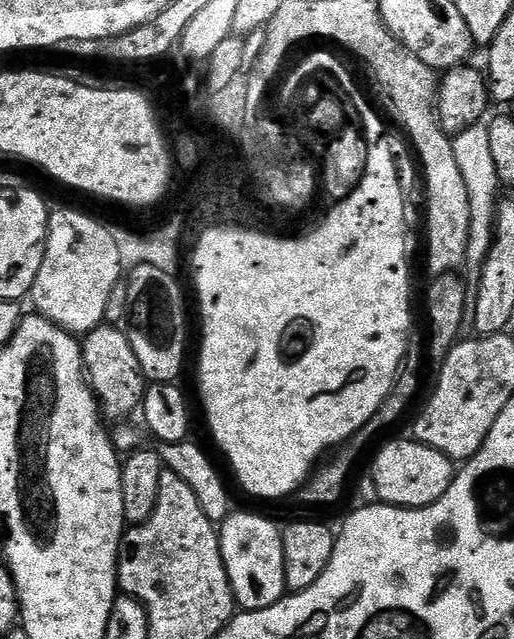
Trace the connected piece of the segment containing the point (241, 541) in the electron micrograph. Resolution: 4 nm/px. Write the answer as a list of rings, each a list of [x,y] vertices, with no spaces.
[[[234,511],[219,525],[221,553],[227,566],[227,578],[231,582],[233,599],[238,609],[246,612],[258,612],[275,606],[287,595],[285,586],[285,559],[283,558],[282,529],[276,528],[265,516],[256,516],[253,512]]]

